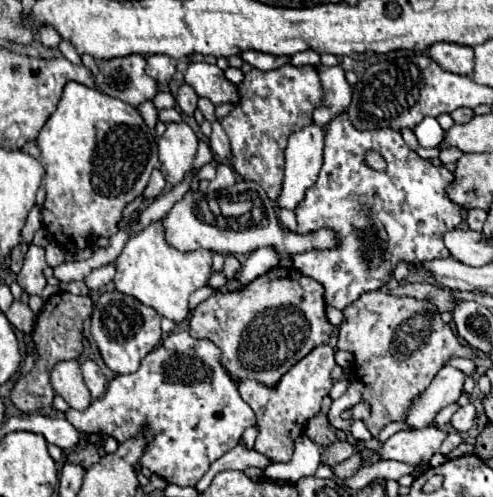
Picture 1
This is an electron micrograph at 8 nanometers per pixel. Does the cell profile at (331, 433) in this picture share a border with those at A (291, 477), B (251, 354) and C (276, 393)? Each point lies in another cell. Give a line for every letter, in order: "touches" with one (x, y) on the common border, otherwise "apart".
A: touches (312, 440)
B: apart
C: touches (320, 407)

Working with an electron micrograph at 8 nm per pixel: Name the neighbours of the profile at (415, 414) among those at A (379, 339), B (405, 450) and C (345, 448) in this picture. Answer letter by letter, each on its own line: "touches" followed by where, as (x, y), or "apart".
A: touches (422, 393)
B: touches (422, 427)
C: apart

